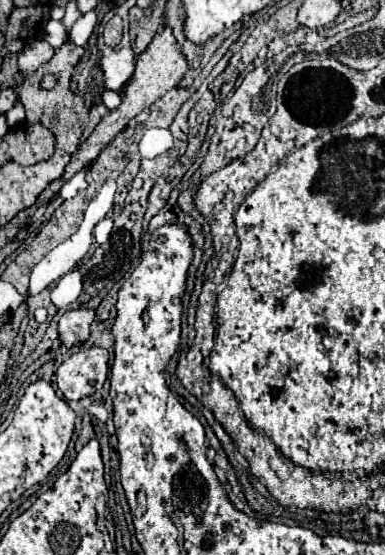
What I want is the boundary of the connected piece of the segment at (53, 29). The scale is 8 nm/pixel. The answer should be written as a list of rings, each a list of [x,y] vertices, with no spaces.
[[[48,21],[46,27],[44,27],[44,39],[52,45],[52,47],[62,47],[68,39],[68,33],[66,33],[66,27],[62,21]]]

